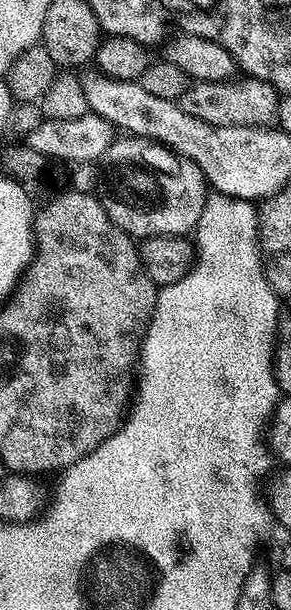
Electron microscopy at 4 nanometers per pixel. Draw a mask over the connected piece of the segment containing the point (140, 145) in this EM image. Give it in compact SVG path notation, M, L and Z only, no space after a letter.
M138 137L116 138L115 142L109 145L109 149L105 149L101 157L102 163L103 172L99 175L97 198L111 218L111 223L117 225L126 235L142 241L151 235L186 236L194 232L209 194L209 184L196 163L182 159L162 143Z

